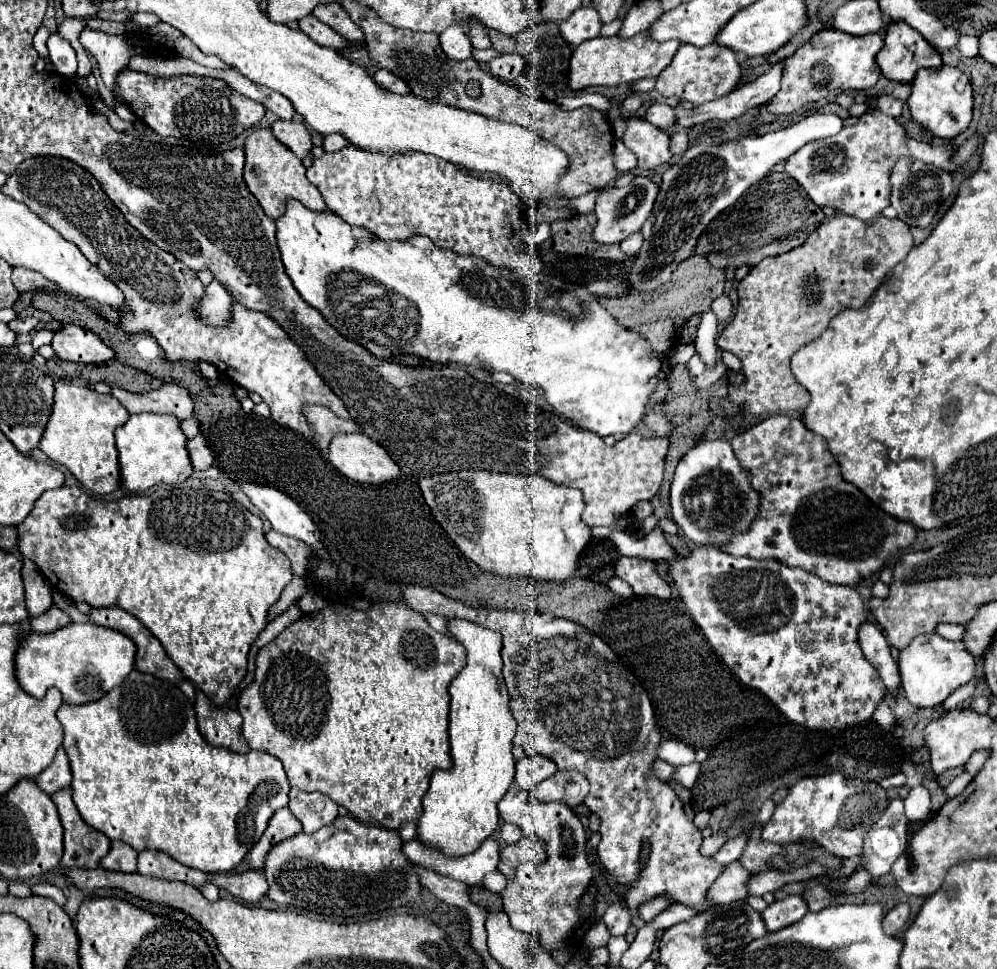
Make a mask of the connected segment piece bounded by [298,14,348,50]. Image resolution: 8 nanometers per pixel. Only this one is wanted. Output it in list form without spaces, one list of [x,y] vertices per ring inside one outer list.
[[[312,14],[306,16],[306,18],[302,18],[298,24],[300,24],[300,30],[304,34],[308,34],[308,38],[312,38],[320,46],[328,46],[328,48],[334,48],[334,50],[338,50],[342,46],[348,46],[348,42],[344,38],[340,38],[330,26],[322,24]]]

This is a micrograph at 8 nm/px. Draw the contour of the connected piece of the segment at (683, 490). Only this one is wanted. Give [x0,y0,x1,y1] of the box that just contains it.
[670,440,760,548]

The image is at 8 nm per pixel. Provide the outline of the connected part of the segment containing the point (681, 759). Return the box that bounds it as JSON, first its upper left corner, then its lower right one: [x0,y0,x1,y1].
[658,740,694,766]

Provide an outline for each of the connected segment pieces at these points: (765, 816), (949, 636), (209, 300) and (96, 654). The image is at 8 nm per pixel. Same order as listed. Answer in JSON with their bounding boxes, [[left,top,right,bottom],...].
[[756,798,776,824],[936,624,962,640],[196,282,232,328],[16,624,136,704]]

